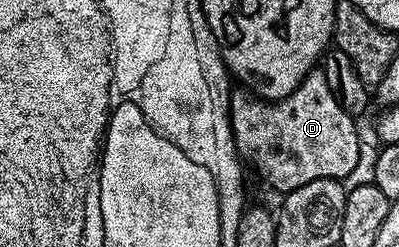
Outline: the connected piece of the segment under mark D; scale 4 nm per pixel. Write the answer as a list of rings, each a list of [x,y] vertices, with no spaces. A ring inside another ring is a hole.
[[[325,68],[309,69],[302,82],[281,101],[256,97],[242,87],[235,90],[230,97],[228,114],[234,150],[278,195],[290,193],[316,179],[342,181],[357,167],[362,145],[358,142],[355,118],[336,103],[336,95],[328,88]]]

